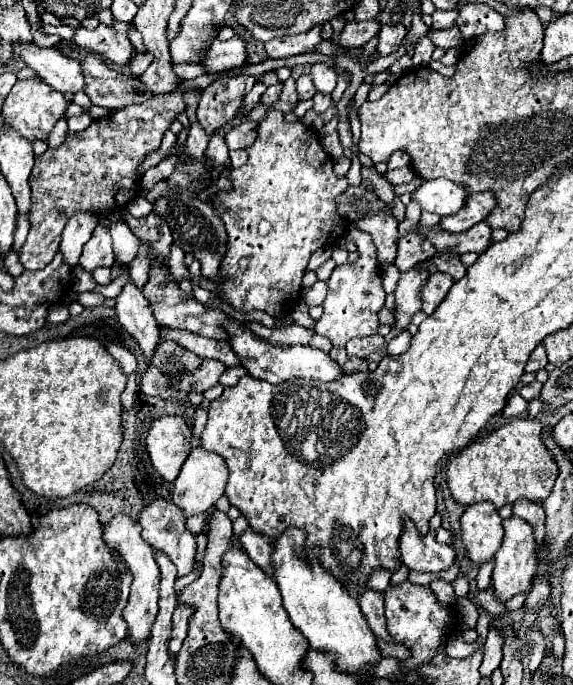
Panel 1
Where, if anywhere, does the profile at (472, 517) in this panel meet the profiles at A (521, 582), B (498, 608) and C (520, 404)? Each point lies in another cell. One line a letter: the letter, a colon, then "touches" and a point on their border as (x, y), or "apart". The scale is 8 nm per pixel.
A: touches (501, 541)
B: apart
C: apart

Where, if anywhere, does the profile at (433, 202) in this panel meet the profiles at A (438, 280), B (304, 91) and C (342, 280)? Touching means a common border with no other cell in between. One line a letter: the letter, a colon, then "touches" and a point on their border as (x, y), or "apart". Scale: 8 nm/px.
A: apart
B: apart
C: apart

